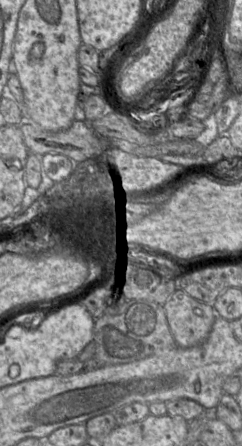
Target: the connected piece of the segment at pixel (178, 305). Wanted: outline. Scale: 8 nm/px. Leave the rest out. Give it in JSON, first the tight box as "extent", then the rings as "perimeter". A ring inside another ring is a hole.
{"extent":[163,288,216,348],"perimeter":[[[178,288],[163,305],[172,336],[181,348],[202,344],[216,318],[211,304],[198,301]]]}

